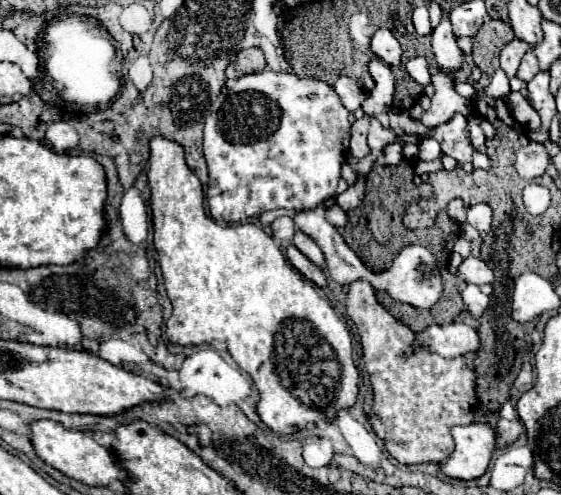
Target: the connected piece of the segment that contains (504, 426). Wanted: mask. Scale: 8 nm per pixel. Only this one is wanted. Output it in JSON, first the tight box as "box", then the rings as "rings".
{"box":[496,419,524,449],"rings":[[[500,419],[498,425],[496,425],[496,449],[512,445],[520,437],[522,429],[524,427],[522,427],[522,423],[518,419],[514,419],[514,421]]]}

